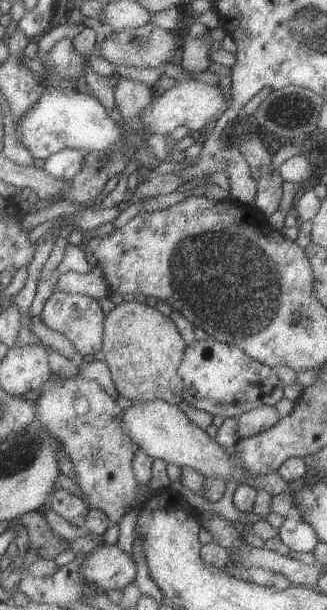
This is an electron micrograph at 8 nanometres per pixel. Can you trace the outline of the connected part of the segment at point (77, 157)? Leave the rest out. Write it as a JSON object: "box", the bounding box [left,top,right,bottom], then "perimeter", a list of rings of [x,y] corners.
{"box":[42,148,86,179],"perimeter":[[[64,148],[45,159],[46,163],[43,163],[42,168],[56,179],[72,179],[82,171],[86,155],[86,149]]]}

